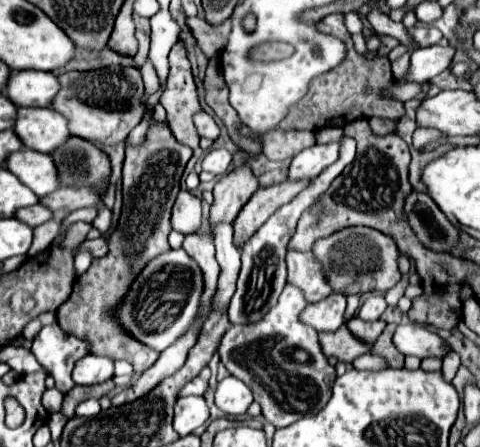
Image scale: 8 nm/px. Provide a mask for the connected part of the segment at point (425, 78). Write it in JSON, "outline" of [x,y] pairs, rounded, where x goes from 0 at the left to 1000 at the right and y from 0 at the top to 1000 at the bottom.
{"outline":[[[900,101],[900,105],[883,105],[883,110],[863,110],[850,181],[892,186],[900,172],[908,172],[913,163],[921,163],[925,154],[938,150],[946,119],[950,119],[950,110],[942,101],[933,101],[933,105]]]}

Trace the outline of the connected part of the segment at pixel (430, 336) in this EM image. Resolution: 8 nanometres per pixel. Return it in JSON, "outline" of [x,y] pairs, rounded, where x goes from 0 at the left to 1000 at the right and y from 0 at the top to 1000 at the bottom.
{"outline":[[[833,723],[821,745],[821,772],[842,794],[867,794],[875,803],[892,799],[892,790],[913,790],[913,799],[925,799],[929,767],[900,740],[892,740],[875,723]]]}

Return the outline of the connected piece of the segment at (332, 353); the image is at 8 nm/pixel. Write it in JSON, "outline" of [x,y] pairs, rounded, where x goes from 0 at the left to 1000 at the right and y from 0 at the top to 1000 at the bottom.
{"outline":[[[713,727],[704,740],[692,740],[692,745],[671,740],[671,745],[663,745],[663,758],[667,758],[671,790],[679,799],[700,799],[700,803],[721,808],[721,812],[729,812],[746,794],[771,785],[767,772],[758,772],[754,763],[738,758],[733,745],[725,745],[721,727]]]}

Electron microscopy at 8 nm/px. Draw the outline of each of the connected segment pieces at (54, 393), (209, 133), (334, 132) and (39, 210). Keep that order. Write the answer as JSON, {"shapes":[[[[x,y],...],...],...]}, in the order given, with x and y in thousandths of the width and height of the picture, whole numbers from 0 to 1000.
{"shapes":[[[[96,870],[92,875],[92,888],[88,888],[88,902],[92,911],[104,919],[104,924],[121,924],[125,919],[125,906],[129,906],[129,893],[133,884],[121,875],[121,870]]],[[[417,248],[404,257],[404,280],[408,280],[408,293],[417,306],[433,306],[433,311],[450,311],[458,289],[450,280],[450,271],[429,253],[429,248]]],[[[679,284],[679,289],[663,289],[658,293],[658,315],[663,320],[688,320],[688,315],[704,315],[713,306],[708,289],[700,284]]],[[[79,454],[79,459],[67,459],[58,468],[42,468],[42,477],[33,477],[33,485],[50,490],[58,503],[79,508],[79,503],[88,503],[88,499],[108,490],[108,468],[100,468],[96,459]]]]}

